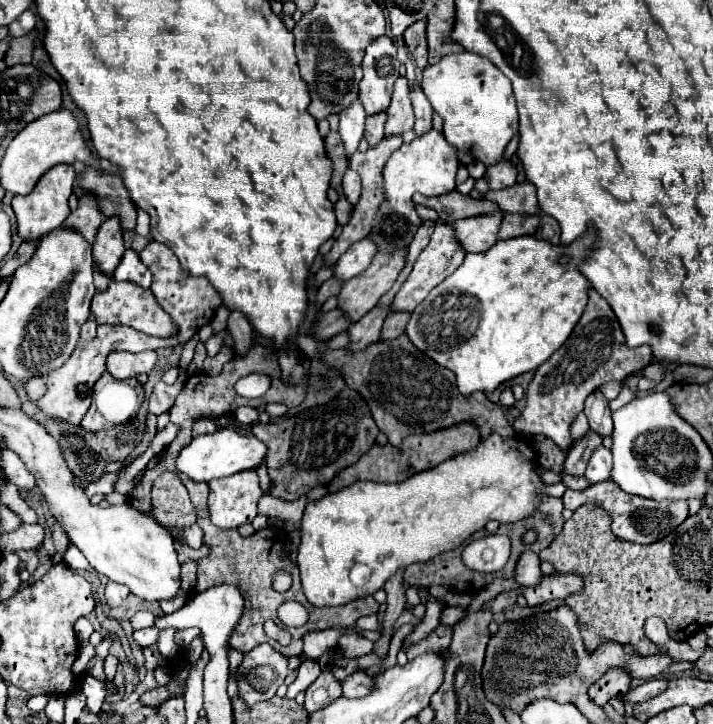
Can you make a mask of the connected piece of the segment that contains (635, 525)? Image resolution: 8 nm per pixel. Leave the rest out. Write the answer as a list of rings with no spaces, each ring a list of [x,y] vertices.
[[[611,480],[593,484],[591,488],[587,488],[583,492],[567,490],[561,500],[563,500],[565,508],[569,508],[569,510],[577,510],[585,502],[595,502],[595,504],[603,506],[613,518],[615,536],[619,536],[621,540],[627,540],[627,542],[637,542],[637,544],[651,544],[651,542],[665,538],[669,532],[673,532],[687,518],[687,502],[685,500],[657,502],[657,500],[633,496],[633,494],[627,494],[621,488],[617,488],[617,484],[613,484]]]

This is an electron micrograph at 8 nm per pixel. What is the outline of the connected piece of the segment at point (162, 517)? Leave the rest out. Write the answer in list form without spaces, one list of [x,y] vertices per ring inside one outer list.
[[[173,472],[161,474],[153,484],[153,514],[155,518],[179,538],[179,530],[195,522],[195,508],[189,502],[187,488]]]

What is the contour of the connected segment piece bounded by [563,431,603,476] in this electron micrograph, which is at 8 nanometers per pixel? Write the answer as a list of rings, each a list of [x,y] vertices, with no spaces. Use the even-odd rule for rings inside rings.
[[[593,431],[581,440],[573,444],[573,448],[567,452],[567,458],[563,462],[563,472],[573,474],[573,476],[583,476],[585,466],[589,462],[589,454],[602,444],[603,438]]]

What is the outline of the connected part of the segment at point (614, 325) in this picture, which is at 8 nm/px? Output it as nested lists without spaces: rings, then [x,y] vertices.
[[[589,288],[587,308],[571,336],[545,364],[535,370],[535,376],[527,388],[527,406],[515,420],[513,428],[525,434],[543,434],[567,452],[573,444],[569,428],[575,416],[583,412],[585,398],[609,380],[623,380],[643,370],[649,366],[651,358],[653,354],[647,344],[639,348],[629,348],[625,344],[625,336],[611,306],[593,288]]]

